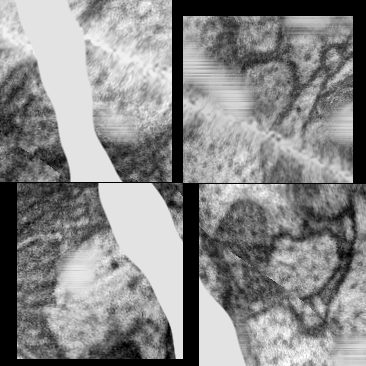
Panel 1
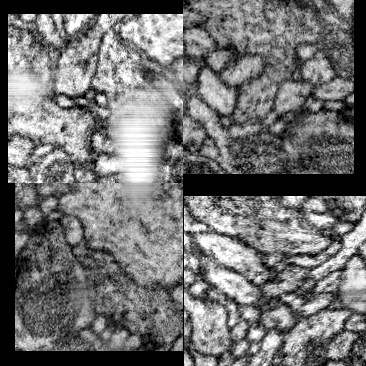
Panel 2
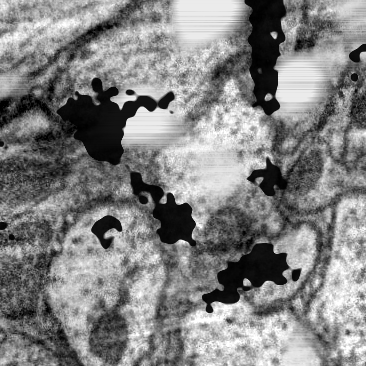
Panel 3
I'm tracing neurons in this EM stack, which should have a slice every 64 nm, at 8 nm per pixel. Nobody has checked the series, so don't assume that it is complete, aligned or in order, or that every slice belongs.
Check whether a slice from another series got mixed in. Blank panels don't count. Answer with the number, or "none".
2

